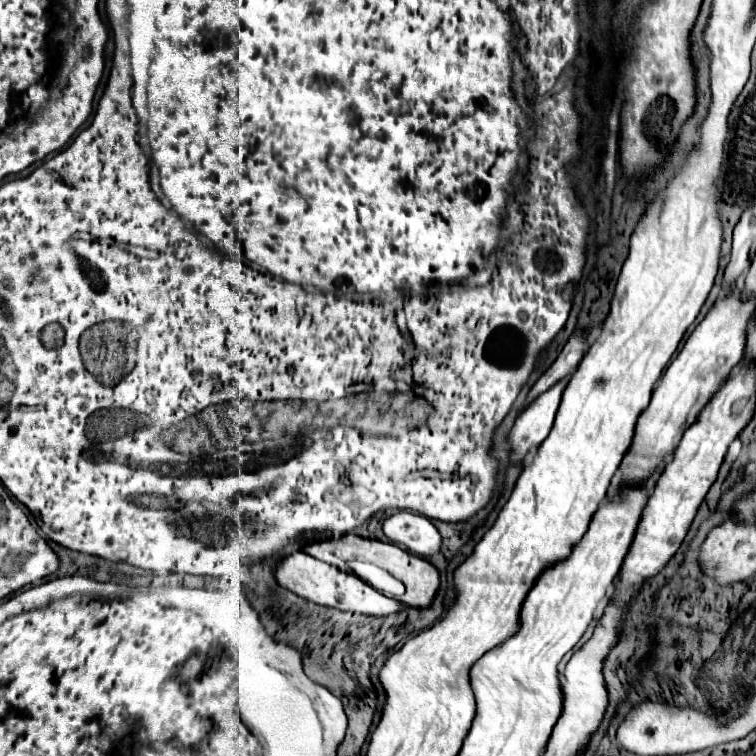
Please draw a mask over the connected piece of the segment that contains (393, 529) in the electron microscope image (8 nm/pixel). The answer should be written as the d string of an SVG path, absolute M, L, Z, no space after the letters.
M401 510L385 518L383 532L391 542L403 544L415 554L423 554L423 556L431 556L439 552L441 546L441 536L433 526L433 522L415 512Z

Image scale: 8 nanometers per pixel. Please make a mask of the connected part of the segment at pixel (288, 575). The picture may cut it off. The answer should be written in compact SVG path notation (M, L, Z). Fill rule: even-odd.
M291 552L289 556L281 558L275 568L275 580L281 588L291 590L293 594L321 604L321 606L331 606L331 608L339 608L345 612L357 612L357 614L367 614L367 616L389 616L389 614L397 614L399 610L405 608L405 604L383 596L381 592L375 592L375 588L371 588L367 582L359 580L355 574L347 574L341 572L339 568L325 564L305 552Z

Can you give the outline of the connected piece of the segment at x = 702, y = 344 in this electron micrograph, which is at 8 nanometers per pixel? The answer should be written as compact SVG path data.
M731 288L727 296L719 298L705 320L687 338L683 350L669 364L659 384L651 394L649 408L641 412L635 424L635 436L627 456L619 466L619 480L647 480L647 476L659 478L665 462L671 458L687 426L691 426L713 394L725 384L733 366L743 358L745 328L755 310L755 302L741 300L739 288Z

